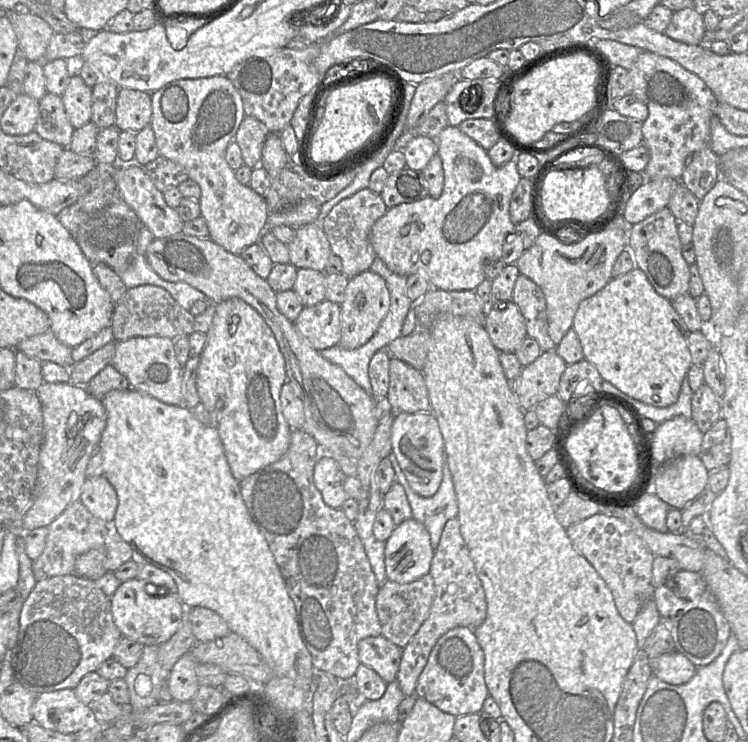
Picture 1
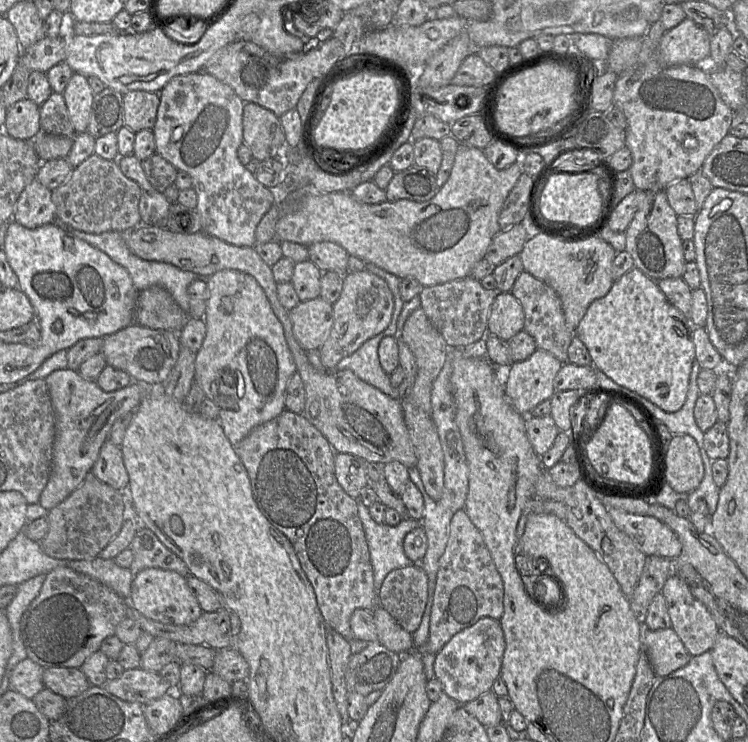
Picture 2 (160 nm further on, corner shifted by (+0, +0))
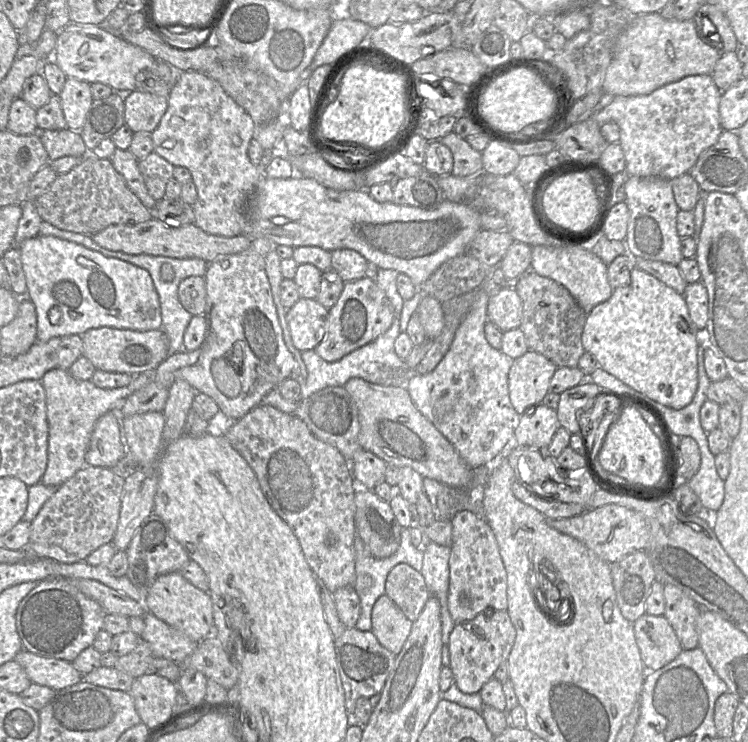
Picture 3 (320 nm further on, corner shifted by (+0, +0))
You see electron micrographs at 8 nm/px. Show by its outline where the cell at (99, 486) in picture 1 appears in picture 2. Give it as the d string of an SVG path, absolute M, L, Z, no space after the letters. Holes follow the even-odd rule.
M107 439L100 448L92 473L114 489L123 490L129 485L129 475L123 461L121 447Z

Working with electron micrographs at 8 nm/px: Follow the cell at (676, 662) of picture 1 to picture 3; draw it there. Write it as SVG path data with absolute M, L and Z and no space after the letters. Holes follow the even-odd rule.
M645 613L633 623L633 629L646 671L664 667L683 650L674 629L663 615Z

